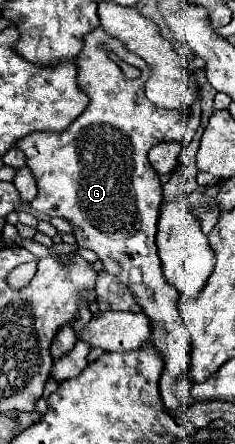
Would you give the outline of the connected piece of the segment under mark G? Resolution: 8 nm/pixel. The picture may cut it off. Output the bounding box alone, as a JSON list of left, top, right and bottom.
[16,27,194,411]

